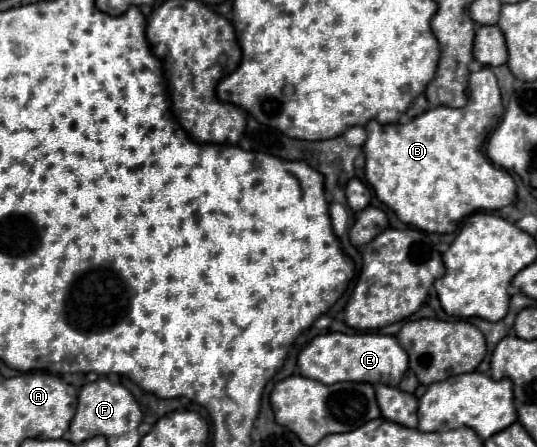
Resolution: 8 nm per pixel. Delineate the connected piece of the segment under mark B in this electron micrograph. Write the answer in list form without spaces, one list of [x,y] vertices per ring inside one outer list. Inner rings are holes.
[[[482,68],[478,72],[470,74],[468,80],[470,88],[470,100],[464,108],[446,108],[436,106],[420,116],[416,116],[408,124],[378,124],[368,122],[366,132],[368,140],[364,144],[364,176],[366,182],[374,188],[376,198],[386,204],[390,210],[396,212],[398,220],[414,226],[422,232],[438,232],[438,234],[450,234],[458,228],[458,224],[480,210],[498,210],[502,206],[508,206],[516,198],[516,184],[512,176],[506,170],[496,168],[486,156],[484,156],[484,142],[490,132],[490,126],[494,128],[502,116],[502,100],[496,76],[490,68]]]

